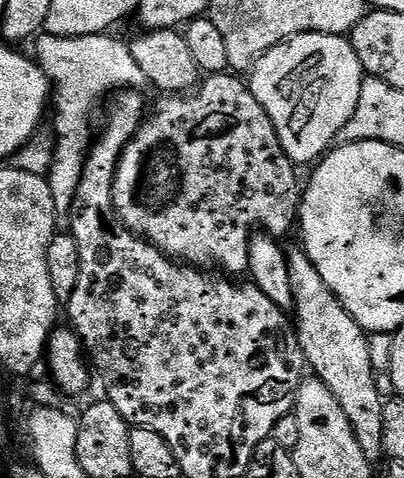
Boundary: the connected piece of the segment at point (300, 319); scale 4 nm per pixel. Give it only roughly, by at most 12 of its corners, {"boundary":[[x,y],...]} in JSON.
{"boundary":[[302,248],[287,251],[305,363],[385,457],[369,335]]}

